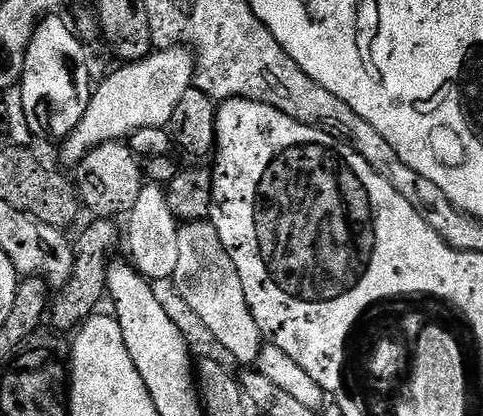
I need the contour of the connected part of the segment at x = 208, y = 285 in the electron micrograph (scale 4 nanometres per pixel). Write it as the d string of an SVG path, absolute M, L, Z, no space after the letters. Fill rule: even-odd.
M210 221L183 223L177 233L177 269L173 276L173 284L179 290L183 303L203 322L203 327L236 359L243 365L255 365L260 362L260 355L265 346L265 340L257 329L257 321L253 321L253 313L249 309L249 301L245 301L245 289L241 285L241 277L237 277L237 265L233 265L233 257L221 245L221 237L217 237L217 229Z

